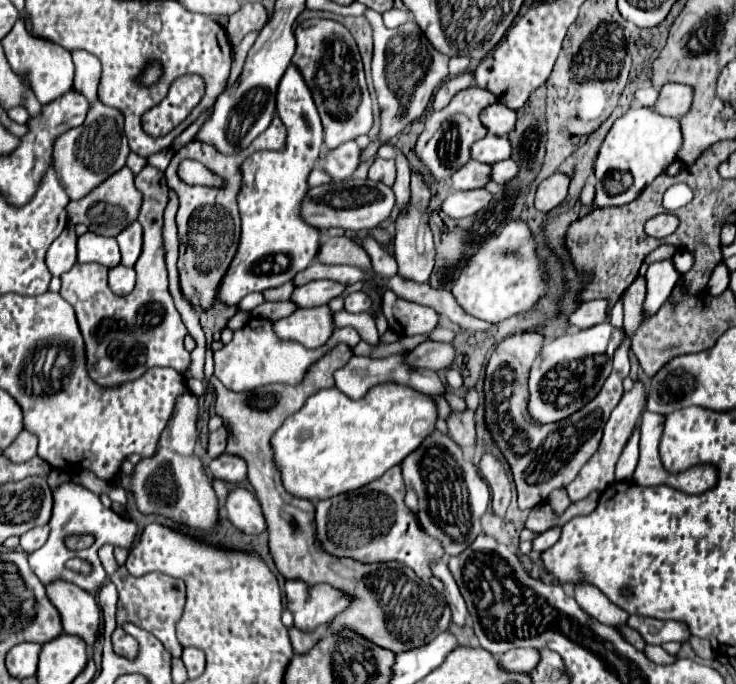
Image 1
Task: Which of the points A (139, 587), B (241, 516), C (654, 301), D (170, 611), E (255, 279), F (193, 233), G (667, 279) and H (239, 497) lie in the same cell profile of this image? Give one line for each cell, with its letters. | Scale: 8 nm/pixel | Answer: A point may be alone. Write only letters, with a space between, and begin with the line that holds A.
A D
B H
C G
E
F

